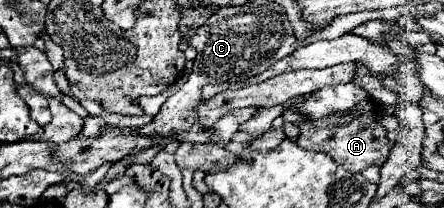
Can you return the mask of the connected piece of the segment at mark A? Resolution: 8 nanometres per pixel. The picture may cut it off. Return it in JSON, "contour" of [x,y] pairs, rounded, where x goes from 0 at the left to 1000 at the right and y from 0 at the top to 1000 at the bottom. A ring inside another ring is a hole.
{"contour":[[[809,505],[809,514],[800,514],[800,534],[809,534],[813,563],[791,582],[786,601],[759,611],[759,620],[709,620],[691,582],[678,591],[678,659],[673,659],[669,697],[682,716],[700,716],[700,726],[727,726],[745,764],[755,764],[755,784],[782,803],[786,822],[813,832],[818,813],[827,813],[836,793],[858,803],[872,774],[885,697],[872,668],[867,611],[858,591],[849,591],[849,572],[836,563],[840,543],[849,543],[849,505]]]}

